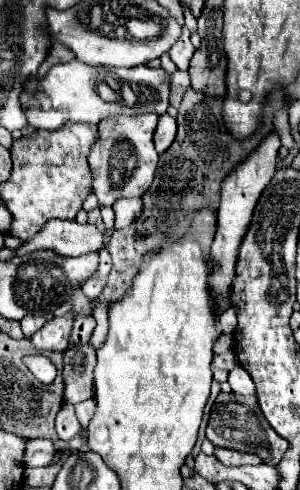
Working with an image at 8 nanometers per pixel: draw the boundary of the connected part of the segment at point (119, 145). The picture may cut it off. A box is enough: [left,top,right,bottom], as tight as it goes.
[88,115,158,207]

